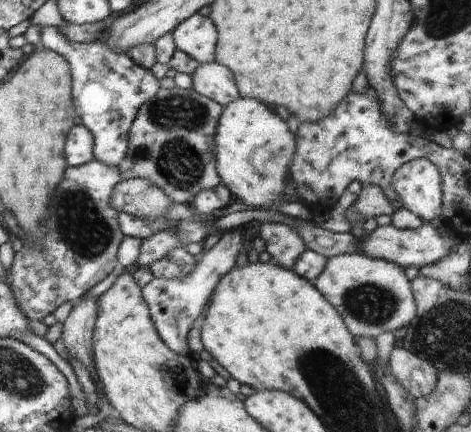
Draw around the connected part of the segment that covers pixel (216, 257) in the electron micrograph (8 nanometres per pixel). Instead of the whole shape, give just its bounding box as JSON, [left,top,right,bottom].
[141,228,245,355]

